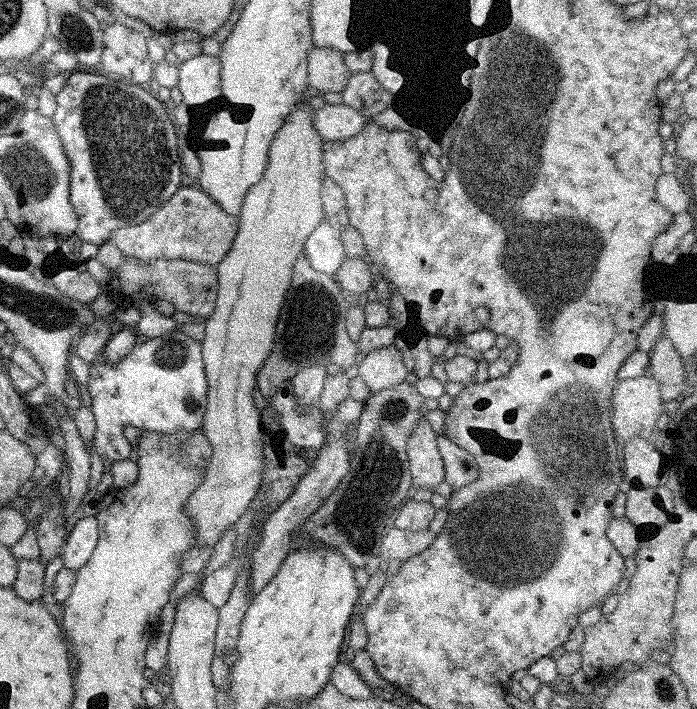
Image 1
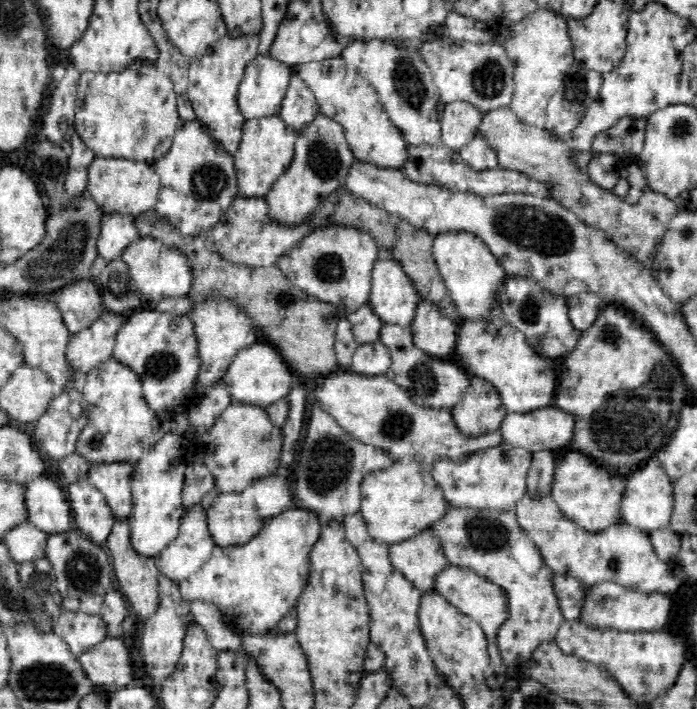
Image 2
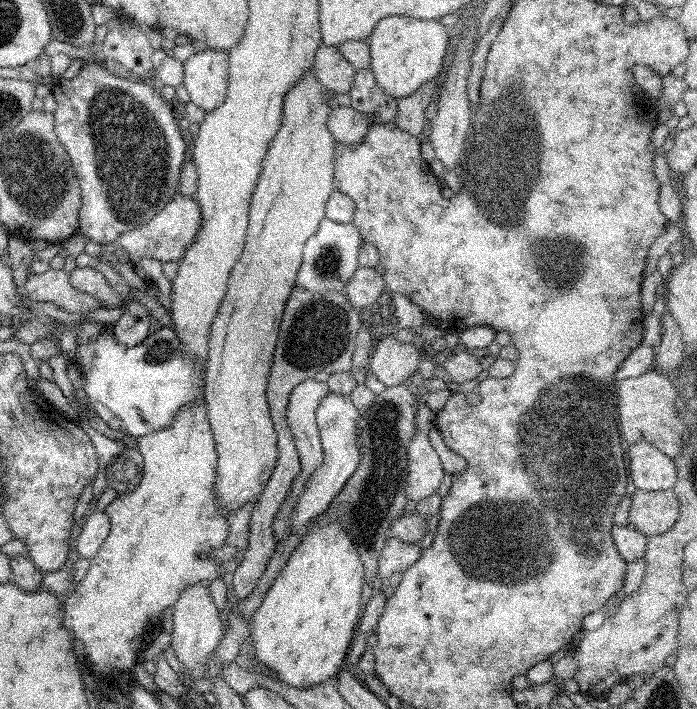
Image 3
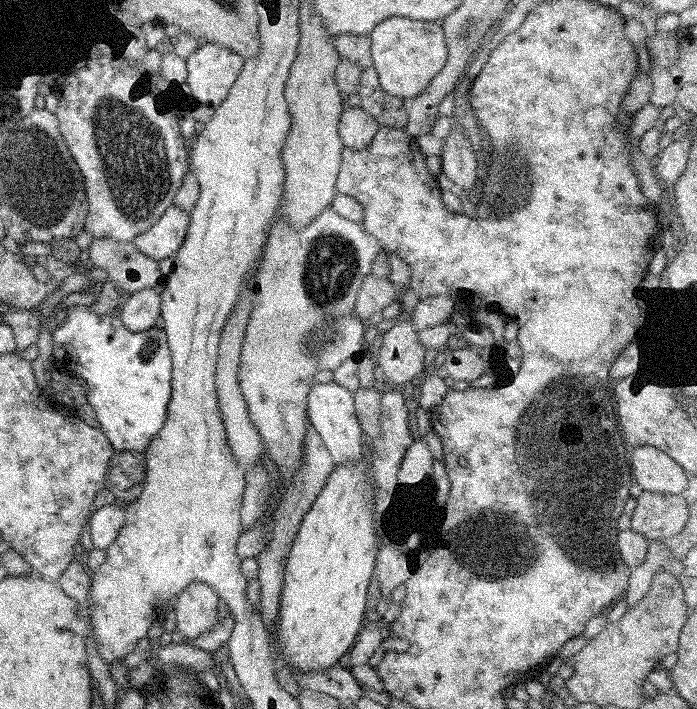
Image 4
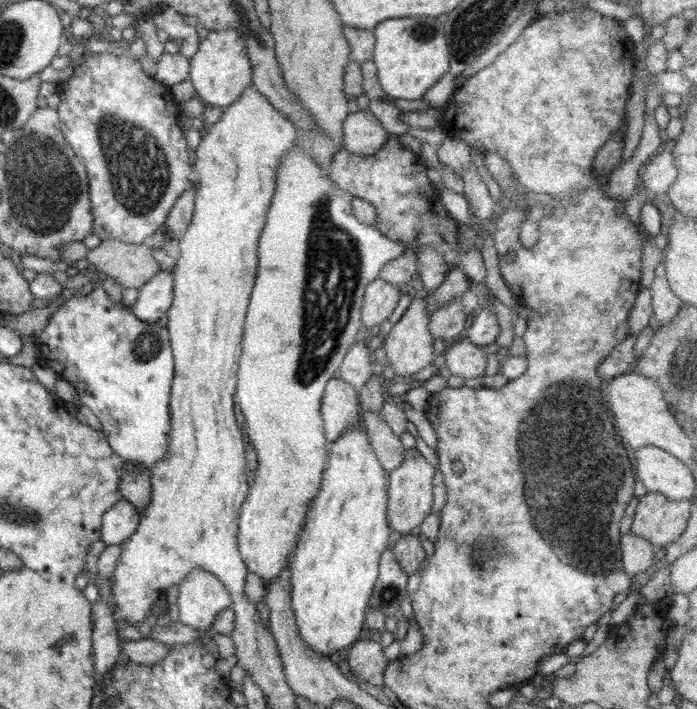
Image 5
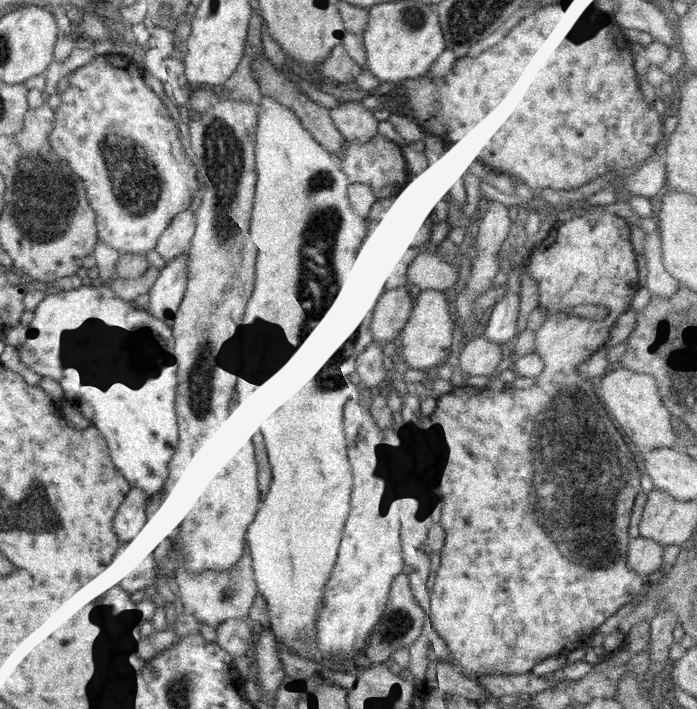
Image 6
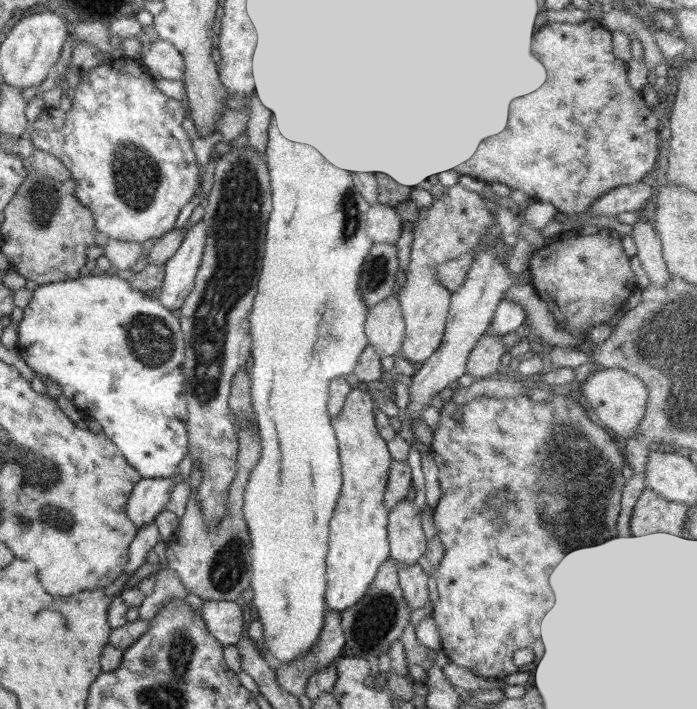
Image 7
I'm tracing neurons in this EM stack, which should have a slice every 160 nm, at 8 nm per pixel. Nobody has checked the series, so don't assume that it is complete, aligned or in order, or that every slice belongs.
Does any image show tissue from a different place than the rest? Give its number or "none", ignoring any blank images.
2

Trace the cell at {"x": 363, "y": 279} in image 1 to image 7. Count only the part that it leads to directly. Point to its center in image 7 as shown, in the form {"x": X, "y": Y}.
{"x": 385, "y": 329}

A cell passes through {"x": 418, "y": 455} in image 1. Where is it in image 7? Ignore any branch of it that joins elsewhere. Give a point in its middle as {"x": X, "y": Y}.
{"x": 407, "y": 538}

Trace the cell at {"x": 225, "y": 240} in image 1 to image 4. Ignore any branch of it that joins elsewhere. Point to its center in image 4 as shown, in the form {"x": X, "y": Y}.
{"x": 165, "y": 239}

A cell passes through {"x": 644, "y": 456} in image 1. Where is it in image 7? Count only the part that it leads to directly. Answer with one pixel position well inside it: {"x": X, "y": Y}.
{"x": 668, "y": 473}

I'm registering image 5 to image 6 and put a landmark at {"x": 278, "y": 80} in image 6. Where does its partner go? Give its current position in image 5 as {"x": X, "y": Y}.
{"x": 293, "y": 99}

